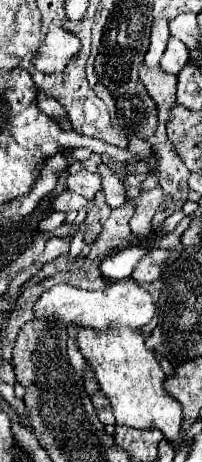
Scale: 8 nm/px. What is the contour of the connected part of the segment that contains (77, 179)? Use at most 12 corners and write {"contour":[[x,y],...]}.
{"contour":[[64,174],[66,188],[92,200],[102,188],[100,174]]}

